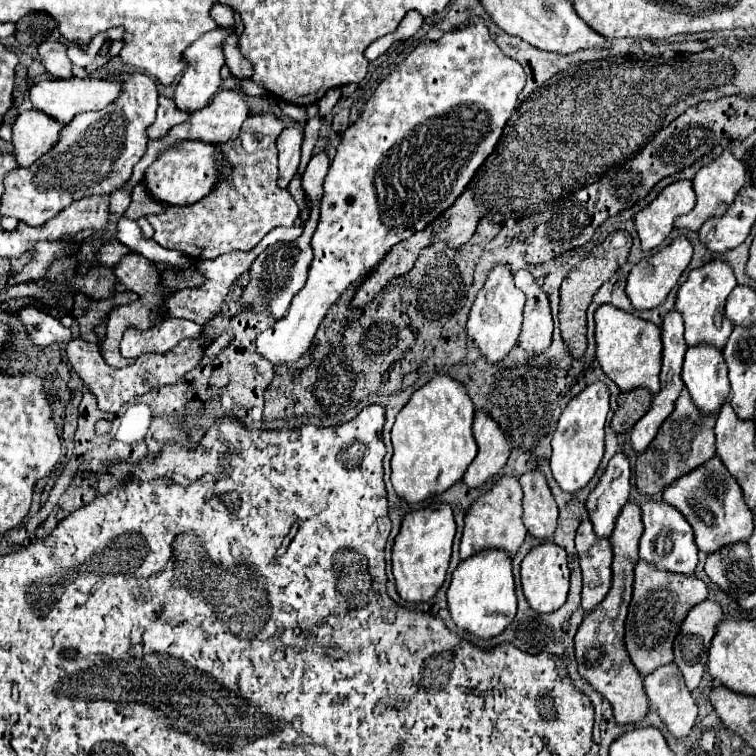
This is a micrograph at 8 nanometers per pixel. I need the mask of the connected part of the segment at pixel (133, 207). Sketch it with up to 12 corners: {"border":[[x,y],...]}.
{"border":[[144,183],[132,193],[132,203],[124,211],[128,219],[166,211],[166,205],[148,195]]}

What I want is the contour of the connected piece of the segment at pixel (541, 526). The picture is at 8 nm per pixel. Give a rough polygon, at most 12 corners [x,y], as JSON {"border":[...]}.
{"border":[[540,471],[520,475],[532,537],[556,531],[558,507]]}

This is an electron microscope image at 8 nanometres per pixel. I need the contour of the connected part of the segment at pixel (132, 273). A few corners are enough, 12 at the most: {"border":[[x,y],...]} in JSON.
{"border":[[124,255],[118,283],[140,299],[108,313],[100,353],[112,367],[134,361],[120,355],[122,335],[146,327],[164,299],[154,263]]}

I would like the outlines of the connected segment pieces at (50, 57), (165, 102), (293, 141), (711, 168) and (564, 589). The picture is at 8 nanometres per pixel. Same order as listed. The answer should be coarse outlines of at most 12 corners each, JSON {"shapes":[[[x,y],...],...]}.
{"shapes":[[[62,43],[38,47],[46,71],[58,79],[72,77],[72,63]],[[158,97],[156,139],[188,119],[168,97]],[[302,125],[280,133],[278,187],[288,187],[300,163]],[[730,149],[696,173],[696,207],[674,225],[698,231],[746,185]],[[548,541],[522,561],[522,589],[538,613],[570,589],[566,551]]]}

